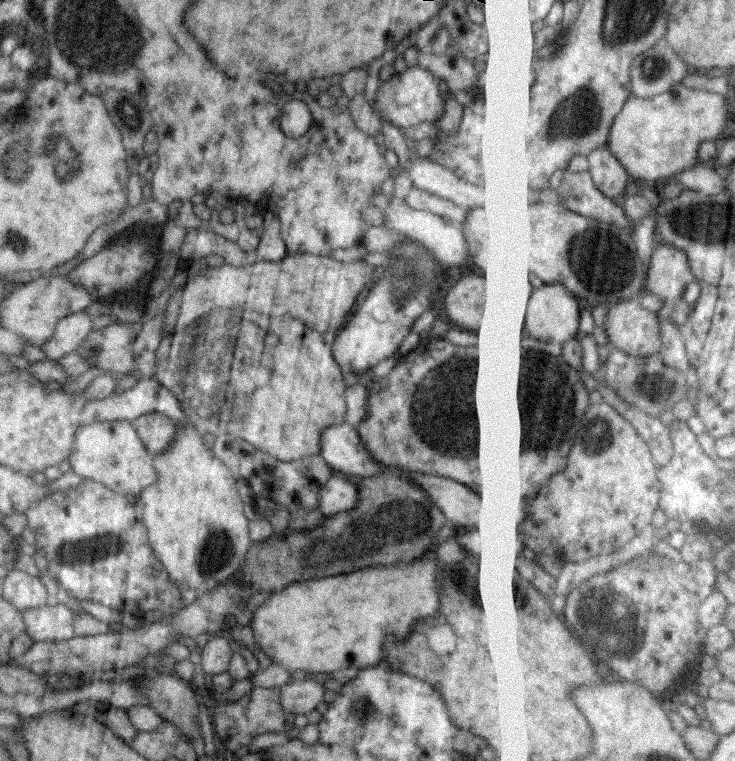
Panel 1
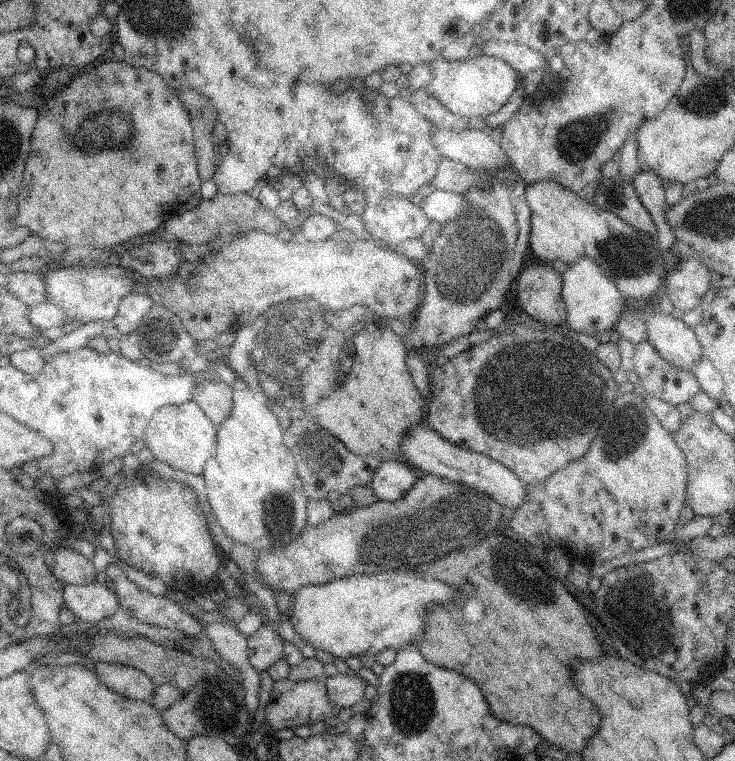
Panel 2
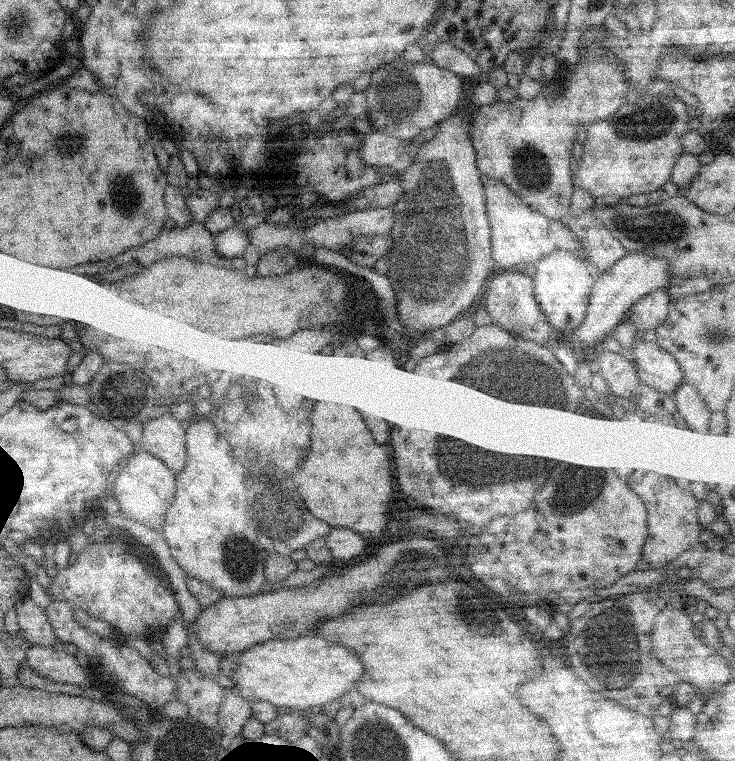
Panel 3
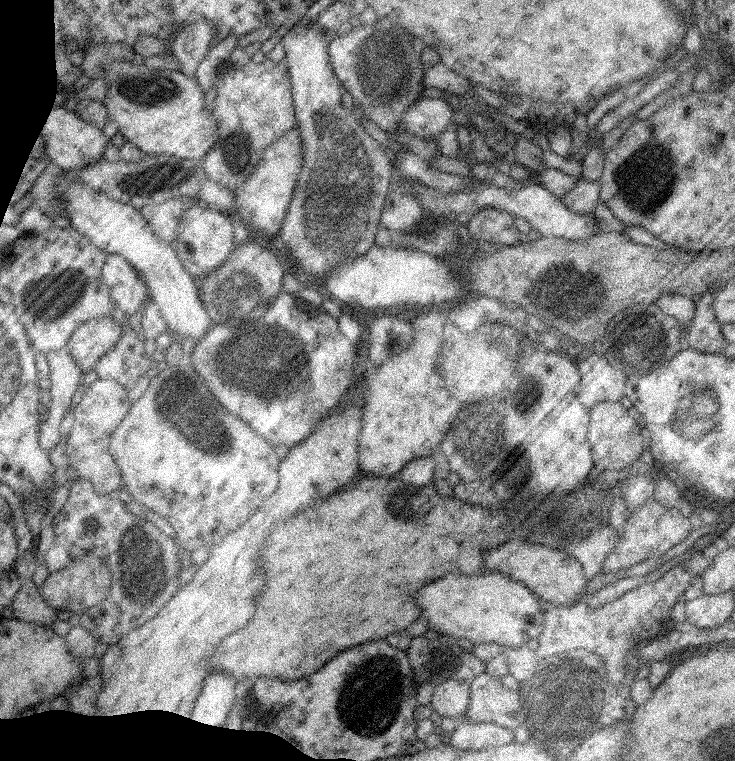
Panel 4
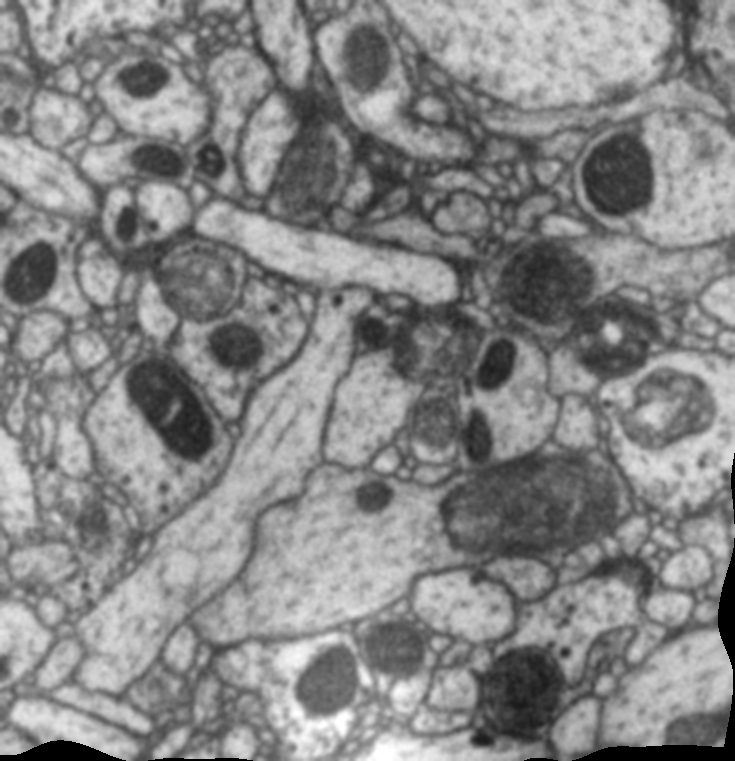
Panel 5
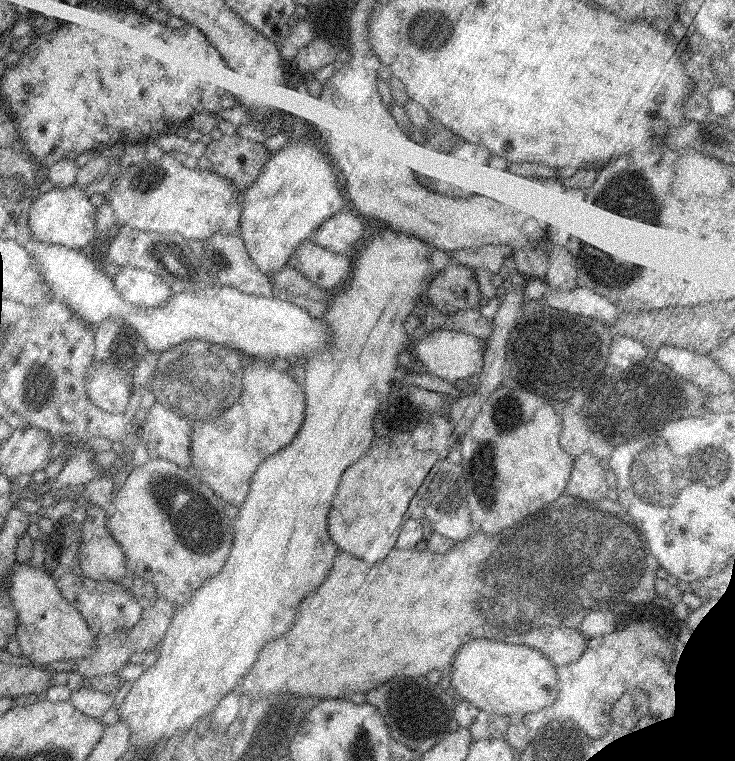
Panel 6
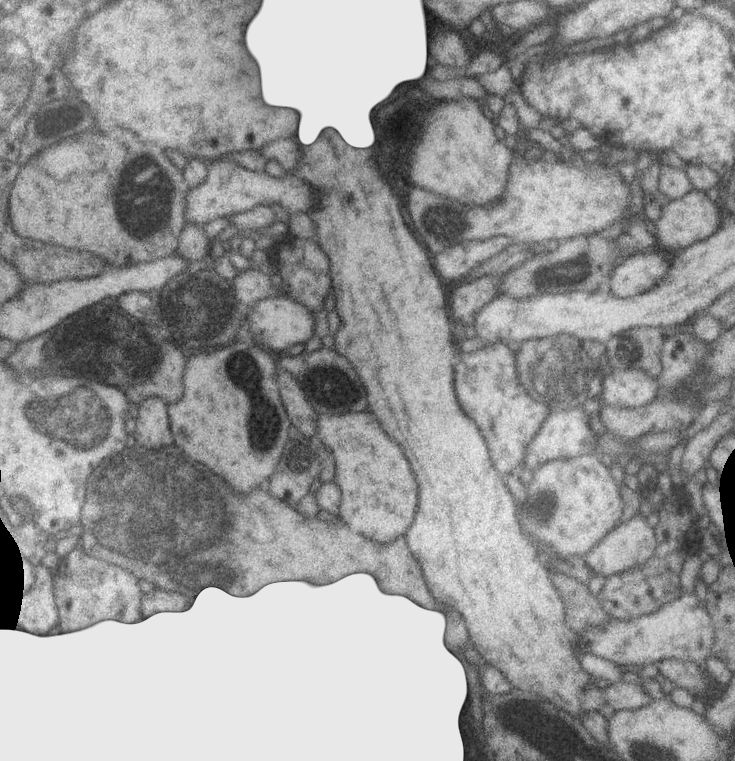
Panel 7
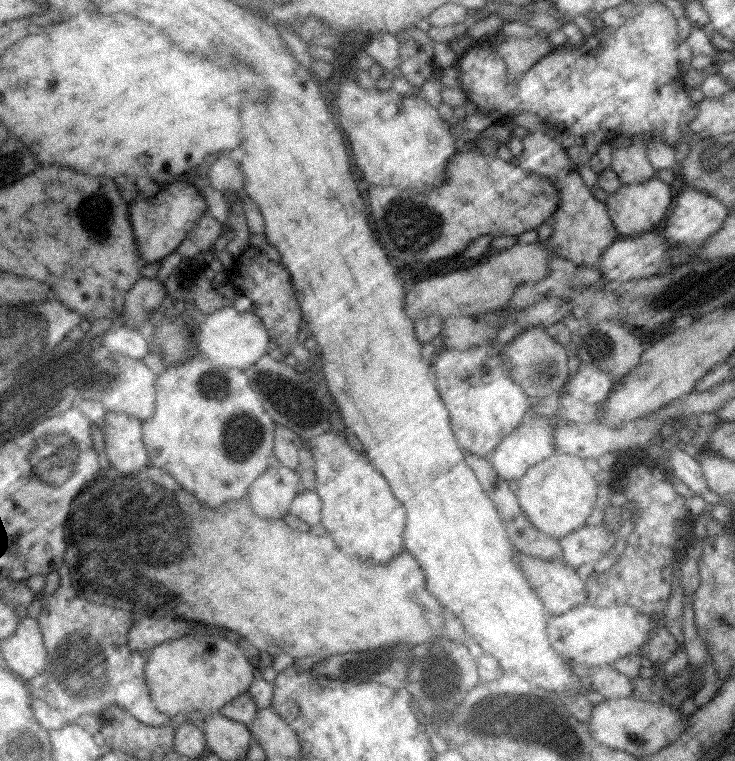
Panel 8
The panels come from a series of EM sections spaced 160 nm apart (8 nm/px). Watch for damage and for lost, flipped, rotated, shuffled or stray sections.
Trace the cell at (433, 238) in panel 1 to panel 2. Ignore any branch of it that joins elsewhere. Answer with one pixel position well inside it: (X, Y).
(443, 206)

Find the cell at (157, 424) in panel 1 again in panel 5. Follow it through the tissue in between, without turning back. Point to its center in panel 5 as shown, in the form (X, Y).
(568, 375)

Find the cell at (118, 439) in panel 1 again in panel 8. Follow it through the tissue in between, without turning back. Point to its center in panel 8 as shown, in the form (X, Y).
(123, 443)

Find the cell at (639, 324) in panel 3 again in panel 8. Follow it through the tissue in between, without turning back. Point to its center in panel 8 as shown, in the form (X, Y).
(589, 385)

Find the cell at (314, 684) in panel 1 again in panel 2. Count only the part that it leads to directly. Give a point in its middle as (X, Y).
(344, 691)

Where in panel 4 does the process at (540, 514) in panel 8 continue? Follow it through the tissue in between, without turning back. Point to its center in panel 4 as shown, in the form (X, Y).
(180, 453)

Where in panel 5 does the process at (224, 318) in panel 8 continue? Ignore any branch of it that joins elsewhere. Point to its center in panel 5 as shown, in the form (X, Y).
(317, 260)

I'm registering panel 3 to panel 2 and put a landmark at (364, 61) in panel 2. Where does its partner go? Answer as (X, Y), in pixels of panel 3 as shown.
(319, 78)

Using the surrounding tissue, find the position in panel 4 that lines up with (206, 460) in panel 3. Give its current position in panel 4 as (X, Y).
(550, 394)

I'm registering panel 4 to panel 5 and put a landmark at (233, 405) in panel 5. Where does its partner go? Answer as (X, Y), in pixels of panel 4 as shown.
(271, 424)

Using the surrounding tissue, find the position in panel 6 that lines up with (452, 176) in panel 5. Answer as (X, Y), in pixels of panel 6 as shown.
(445, 248)

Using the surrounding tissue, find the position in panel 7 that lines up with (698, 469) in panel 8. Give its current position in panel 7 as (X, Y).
(714, 483)

